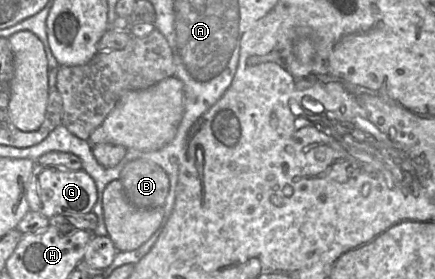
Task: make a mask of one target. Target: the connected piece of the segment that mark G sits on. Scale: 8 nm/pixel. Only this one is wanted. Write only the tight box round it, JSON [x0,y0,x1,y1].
[26,164,98,219]

